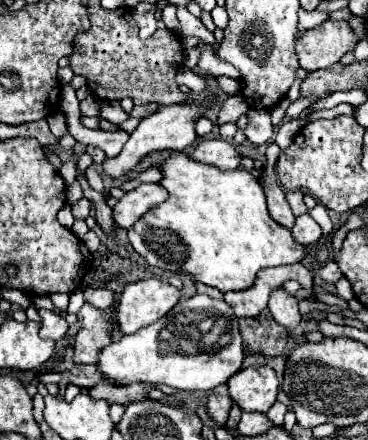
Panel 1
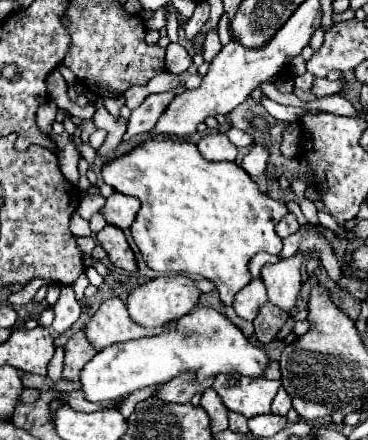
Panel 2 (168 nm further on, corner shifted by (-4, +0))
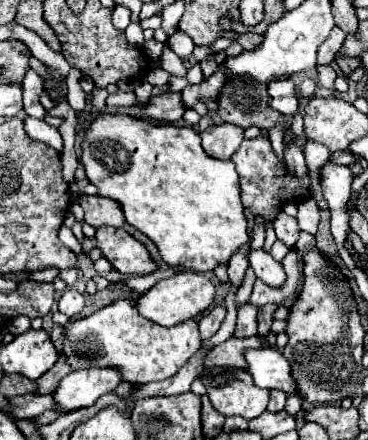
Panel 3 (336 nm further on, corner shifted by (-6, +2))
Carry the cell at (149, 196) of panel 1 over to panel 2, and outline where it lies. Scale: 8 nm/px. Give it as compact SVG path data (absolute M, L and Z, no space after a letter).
M114 193L114 195L110 195L106 199L106 203L100 209L100 213L104 215L108 225L114 225L118 229L128 229L132 225L132 221L134 221L138 209L140 209L140 201L138 199Z

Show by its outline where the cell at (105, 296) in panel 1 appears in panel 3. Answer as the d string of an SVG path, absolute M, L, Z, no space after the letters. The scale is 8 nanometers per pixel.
M114 301L112 305L72 323L64 337L64 353L74 369L86 367L118 367L124 381L150 383L162 381L178 373L178 369L200 349L198 323L186 319L174 327L164 327L142 317L134 303Z

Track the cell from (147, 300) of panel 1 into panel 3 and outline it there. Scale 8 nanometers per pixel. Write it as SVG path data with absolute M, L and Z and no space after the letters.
M180 271L168 279L158 281L150 291L140 295L140 299L136 301L136 309L142 317L170 327L170 325L178 325L178 321L186 321L186 319L196 317L198 313L206 311L212 305L214 291L216 291L214 283L210 279L206 279L202 273Z

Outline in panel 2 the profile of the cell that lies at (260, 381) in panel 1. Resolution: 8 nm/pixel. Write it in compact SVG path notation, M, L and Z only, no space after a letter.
M216 375L212 389L218 393L228 411L236 411L246 419L270 413L270 403L280 389L280 381L248 379L242 375Z

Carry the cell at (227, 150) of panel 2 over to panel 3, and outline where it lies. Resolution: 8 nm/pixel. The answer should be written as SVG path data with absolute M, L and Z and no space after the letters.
M228 123L210 125L206 131L200 133L200 137L204 151L214 159L230 159L244 139L242 129Z

